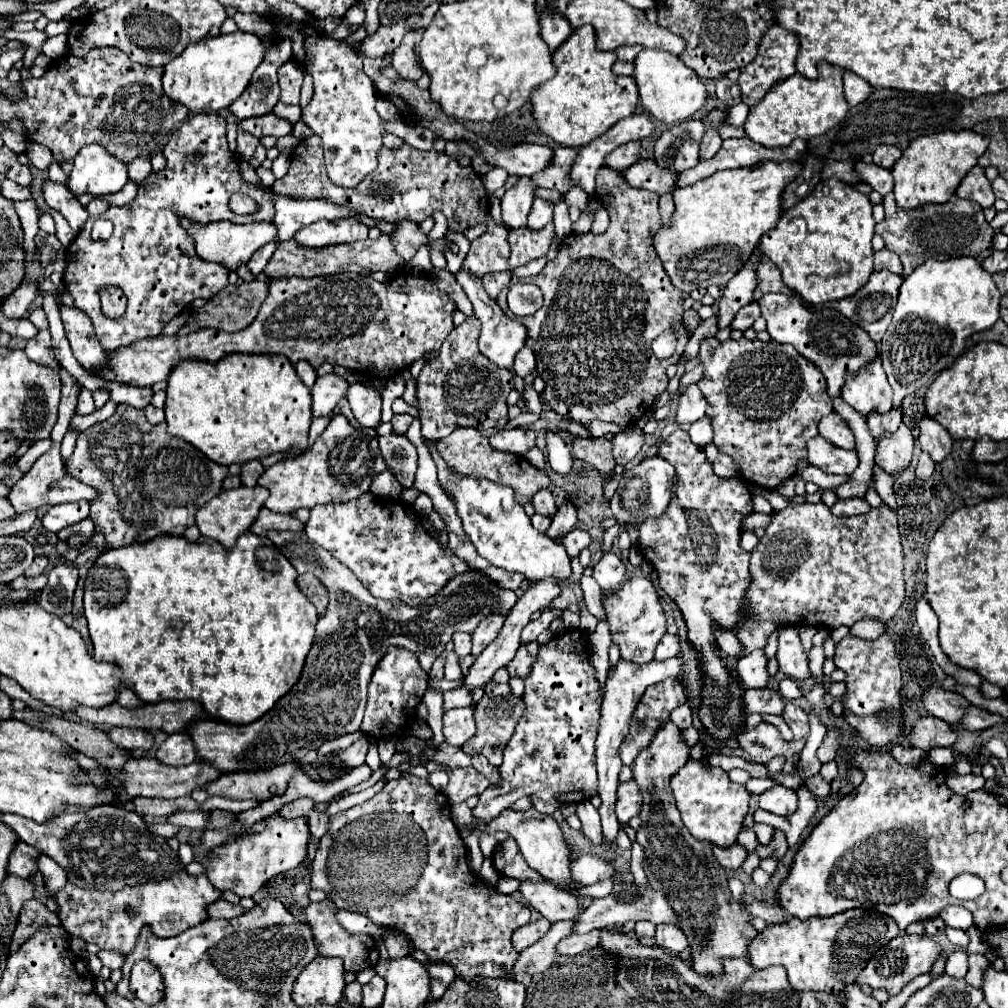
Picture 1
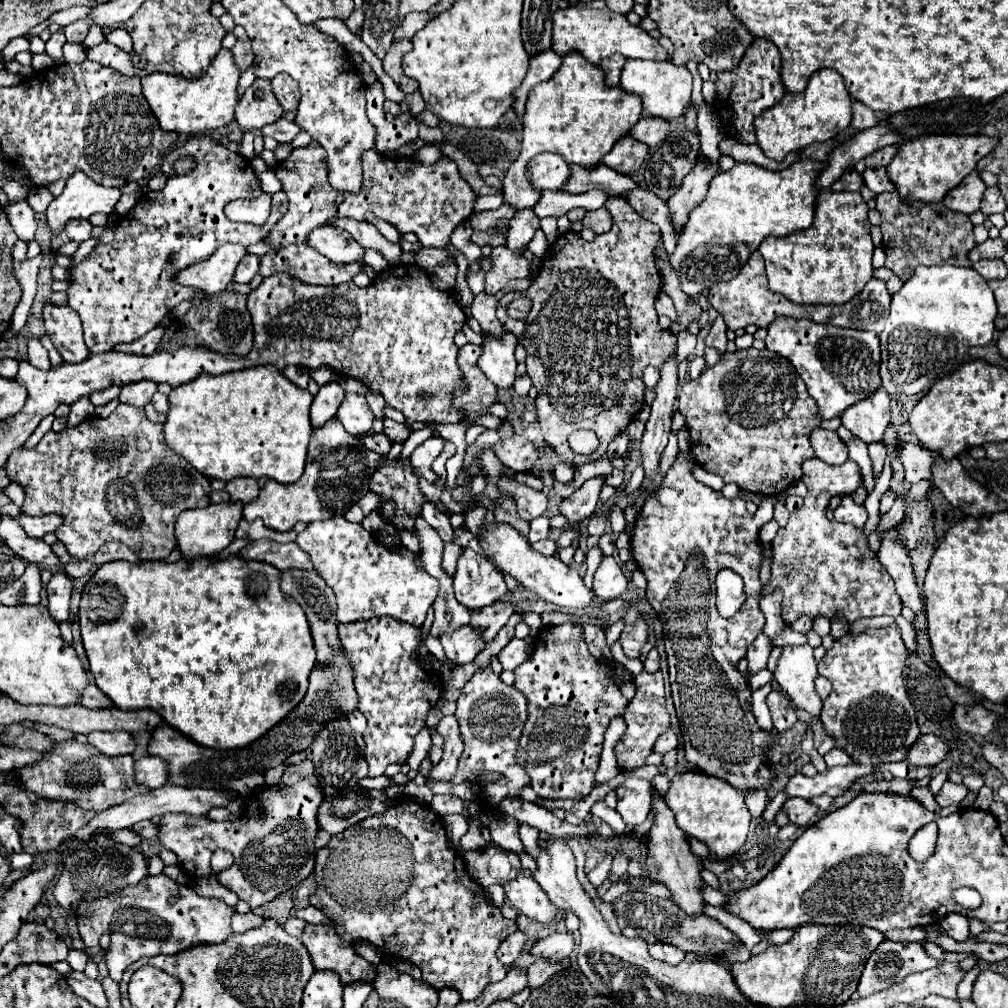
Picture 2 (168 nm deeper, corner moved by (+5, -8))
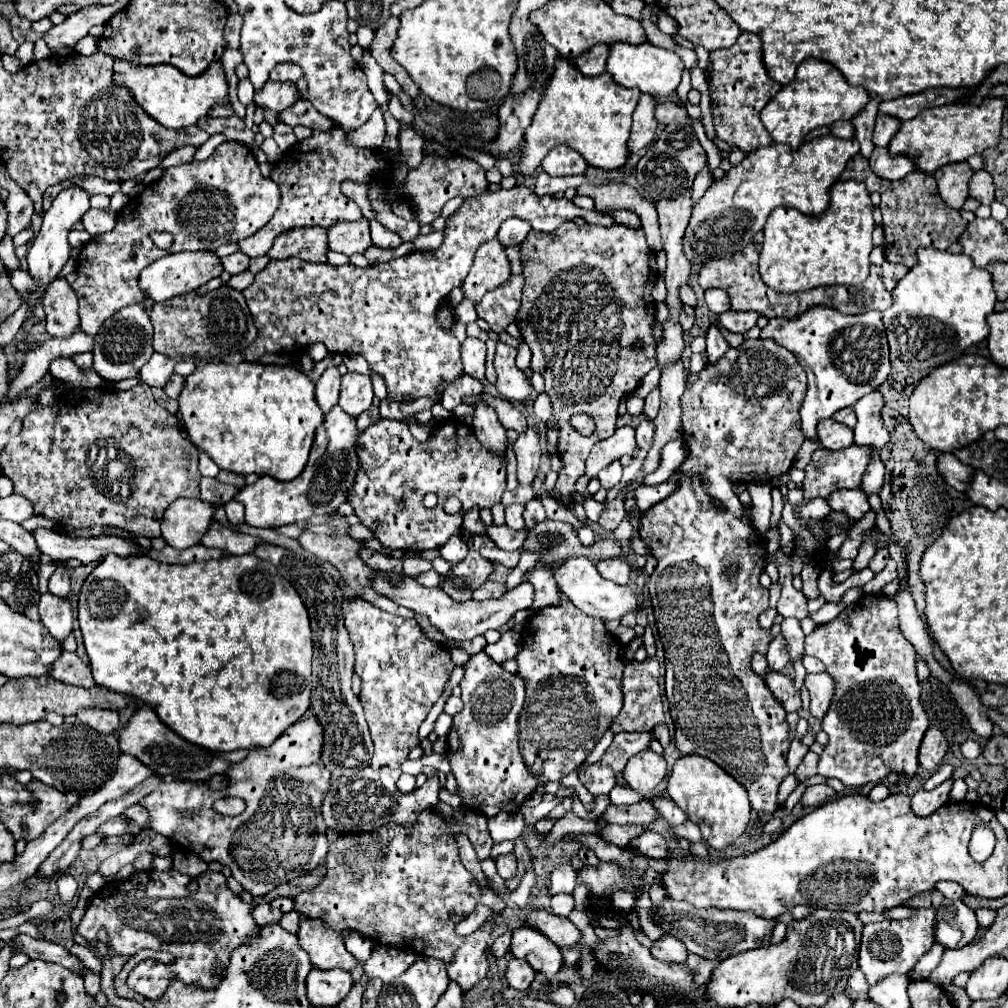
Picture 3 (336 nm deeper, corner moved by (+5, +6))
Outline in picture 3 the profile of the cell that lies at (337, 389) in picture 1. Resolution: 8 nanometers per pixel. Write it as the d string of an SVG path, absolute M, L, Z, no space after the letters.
M330 367L322 373L320 381L316 383L316 401L324 413L328 413L338 403L340 379L342 379L342 375L338 373L338 369Z

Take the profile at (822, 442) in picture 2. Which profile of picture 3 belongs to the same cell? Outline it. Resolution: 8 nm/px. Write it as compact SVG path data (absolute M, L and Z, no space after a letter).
M824 419L818 425L818 439L820 439L822 447L840 451L840 449L852 445L852 429L834 419Z

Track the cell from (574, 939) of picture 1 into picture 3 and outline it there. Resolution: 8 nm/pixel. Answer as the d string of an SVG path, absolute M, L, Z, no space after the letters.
M510 959L506 967L506 983L516 991L526 991L534 979L534 969L526 961Z

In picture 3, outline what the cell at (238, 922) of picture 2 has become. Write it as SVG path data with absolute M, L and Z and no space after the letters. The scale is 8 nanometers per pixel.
M260 903L260 905L256 905L256 909L254 909L254 921L256 921L256 923L260 923L260 925L280 923L282 915L284 915L282 911L272 909L272 907L270 907L270 905L266 905L266 903Z

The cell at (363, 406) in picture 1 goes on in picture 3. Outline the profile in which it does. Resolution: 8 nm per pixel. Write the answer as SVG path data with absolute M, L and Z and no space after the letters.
M346 373L342 377L342 391L340 391L340 407L352 415L358 417L364 409L372 405L372 381L368 375L360 373Z

